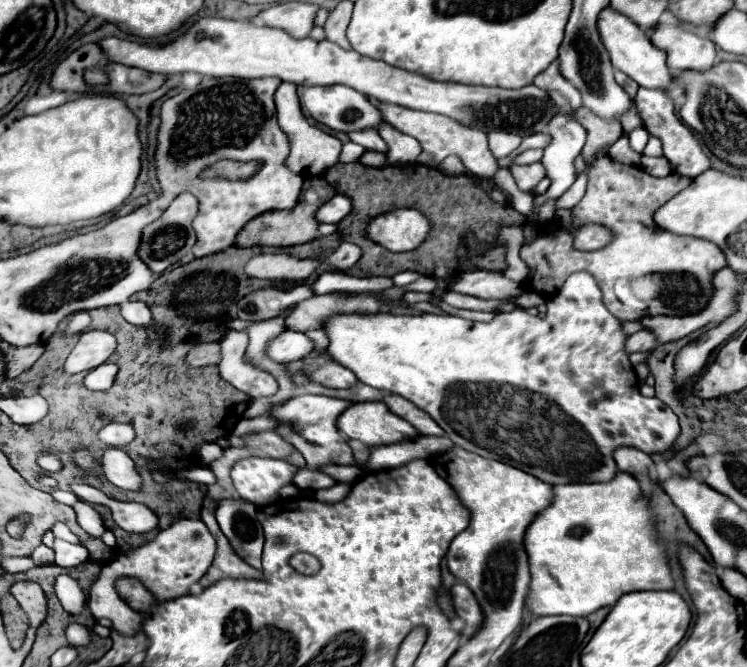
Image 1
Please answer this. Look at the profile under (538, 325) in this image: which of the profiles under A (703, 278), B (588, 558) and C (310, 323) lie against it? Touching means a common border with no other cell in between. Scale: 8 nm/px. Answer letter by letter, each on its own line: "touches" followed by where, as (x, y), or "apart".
A: touches (596, 284)
B: touches (586, 482)
C: touches (349, 313)

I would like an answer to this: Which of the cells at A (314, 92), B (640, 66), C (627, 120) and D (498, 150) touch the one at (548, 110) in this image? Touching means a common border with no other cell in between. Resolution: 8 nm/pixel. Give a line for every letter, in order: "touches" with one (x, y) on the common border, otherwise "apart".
A: touches (343, 85)
B: apart
C: apart
D: touches (506, 131)

